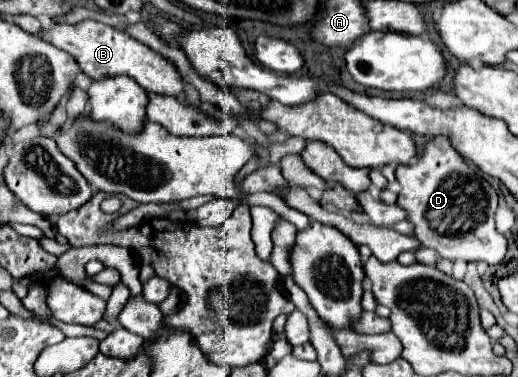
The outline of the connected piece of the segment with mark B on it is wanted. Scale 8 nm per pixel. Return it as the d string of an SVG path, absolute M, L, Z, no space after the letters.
M84 20L84 22L78 22L78 24L52 24L48 28L42 28L42 32L36 34L38 38L42 38L44 42L50 42L52 46L72 54L76 58L76 62L80 64L82 72L88 74L92 80L104 80L108 76L130 76L132 80L136 80L146 92L156 92L160 90L160 94L184 94L184 86L182 86L182 80L180 80L180 74L178 70L174 68L172 62L168 62L166 58L162 58L158 52L150 50L148 46L144 46L142 42L134 40L132 36L128 36L124 30L116 30L112 26L106 26L102 22L94 22L94 20Z

